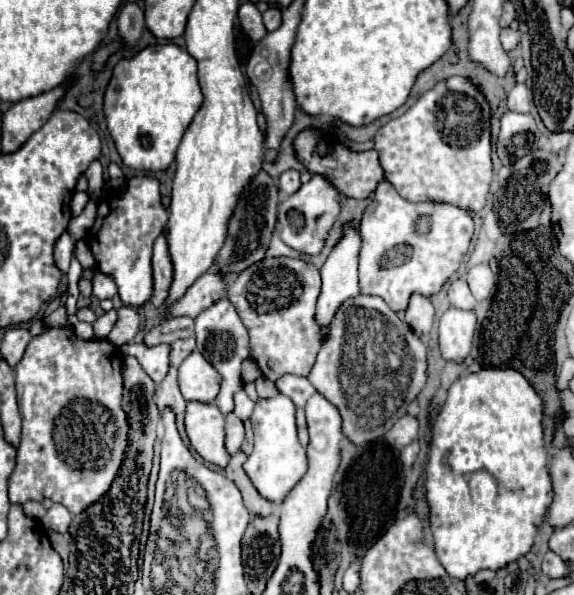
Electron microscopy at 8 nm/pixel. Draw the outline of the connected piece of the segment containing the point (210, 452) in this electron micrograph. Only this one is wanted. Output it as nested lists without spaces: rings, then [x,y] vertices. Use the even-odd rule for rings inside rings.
[[[187,402],[185,430],[189,442],[205,462],[219,468],[225,468],[229,462],[229,454],[223,446],[223,424],[225,418],[213,402]]]

